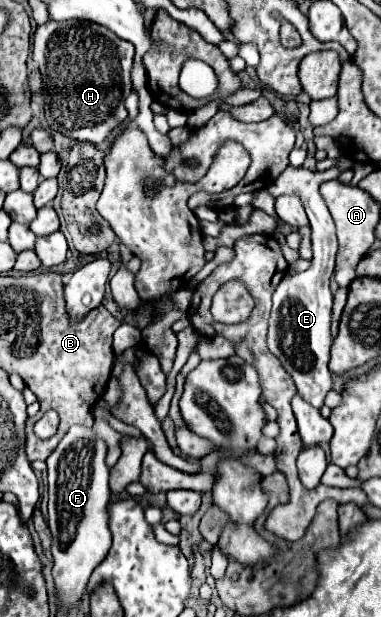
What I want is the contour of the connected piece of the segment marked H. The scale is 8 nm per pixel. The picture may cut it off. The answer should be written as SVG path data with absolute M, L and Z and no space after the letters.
M48 20L46 24L38 26L34 32L34 46L32 46L32 58L38 64L38 70L42 74L44 82L44 114L48 120L48 126L68 138L80 140L80 142L92 142L100 144L104 142L110 132L120 126L128 112L124 108L124 100L132 90L130 70L132 70L132 58L134 58L134 46L128 40L118 38L108 28L84 22L84 20L66 20L66 22L54 22Z

